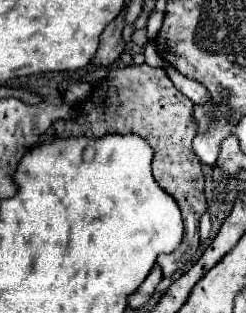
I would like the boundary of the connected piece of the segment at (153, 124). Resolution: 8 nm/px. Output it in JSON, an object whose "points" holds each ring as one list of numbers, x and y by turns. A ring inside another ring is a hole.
{"points":[[148,64,128,66,120,70,112,70,106,80,102,80,92,96,74,106,78,116,74,120,56,120,54,130,58,136,104,136,110,132,120,134,138,134,150,142,154,150,152,170,156,182,172,194,184,216,184,240,182,244,168,256,158,256,158,264,162,274,168,278,176,270,184,268,196,254,198,242,198,222,202,214,208,210,204,196,204,172,198,156,192,150,192,136,198,132,196,118,192,114,194,104,182,96,164,68,152,68]]}

